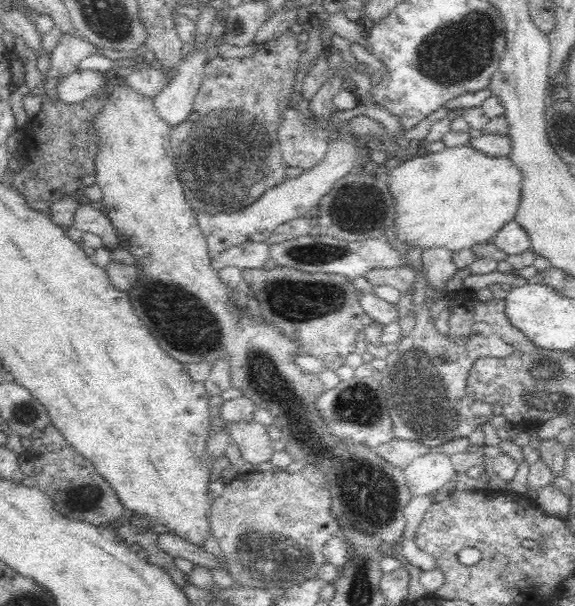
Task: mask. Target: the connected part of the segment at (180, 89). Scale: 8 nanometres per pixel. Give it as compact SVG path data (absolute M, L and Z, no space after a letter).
M194 50L179 63L178 71L166 89L153 100L159 117L172 129L180 126L190 116L194 95L202 79L207 50Z

